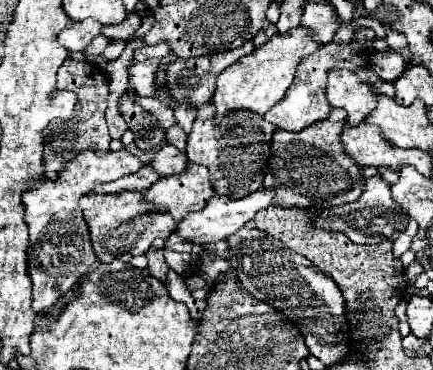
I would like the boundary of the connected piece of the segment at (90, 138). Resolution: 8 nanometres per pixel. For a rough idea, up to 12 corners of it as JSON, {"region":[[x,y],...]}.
{"region":[[68,58],[56,88],[78,96],[76,116],[42,132],[46,178],[78,152],[108,148],[108,80]]}

